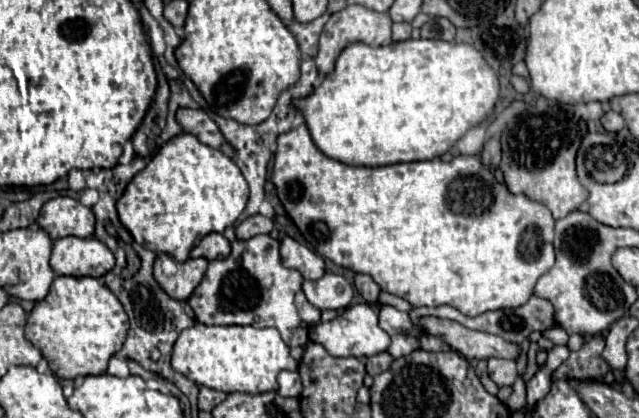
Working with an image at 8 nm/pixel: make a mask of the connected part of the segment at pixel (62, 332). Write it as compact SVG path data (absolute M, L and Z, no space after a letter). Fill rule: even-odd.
M56 276L48 296L36 302L28 314L26 338L42 350L50 370L58 378L78 378L104 374L108 360L124 346L128 334L128 316L120 300L96 278Z

